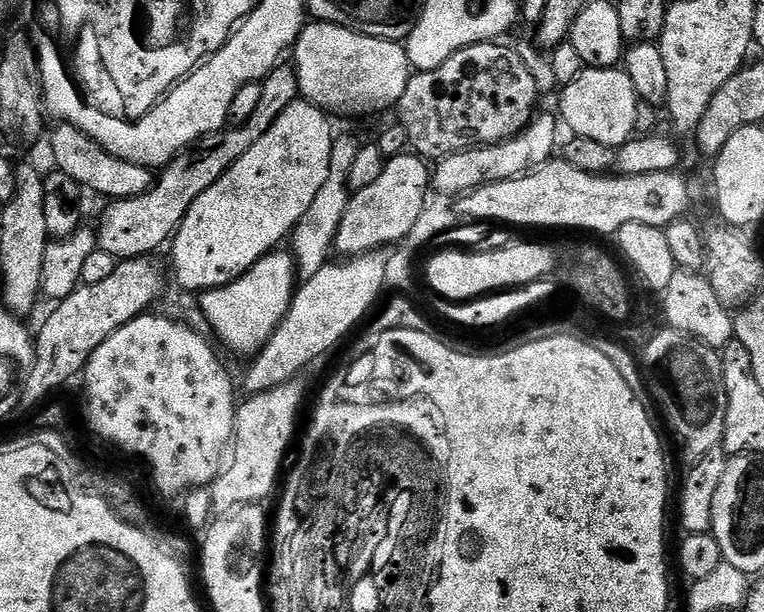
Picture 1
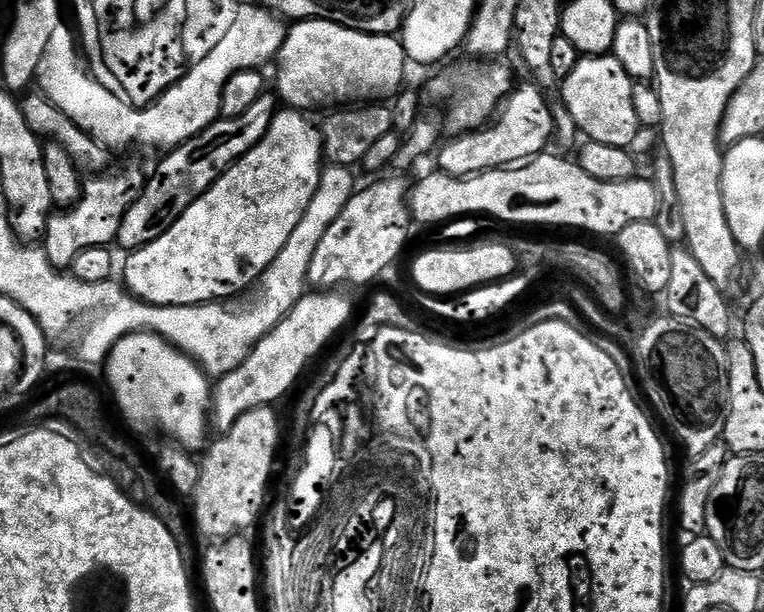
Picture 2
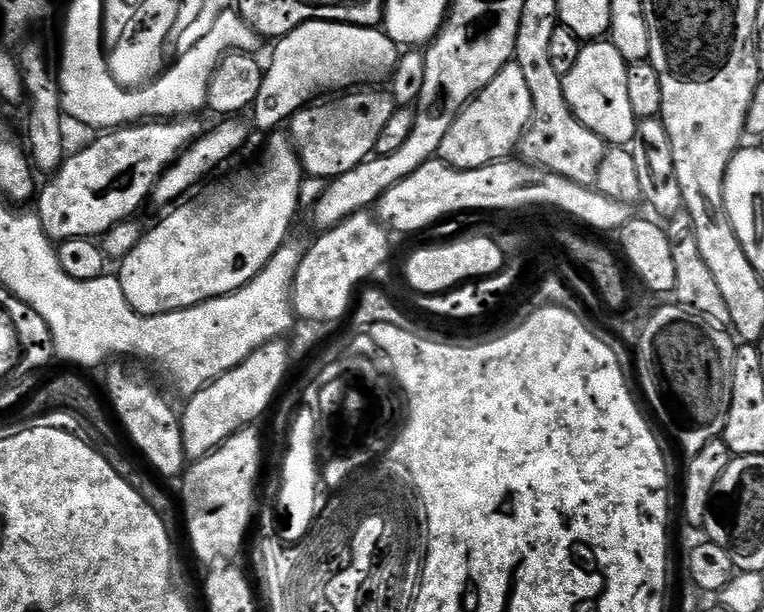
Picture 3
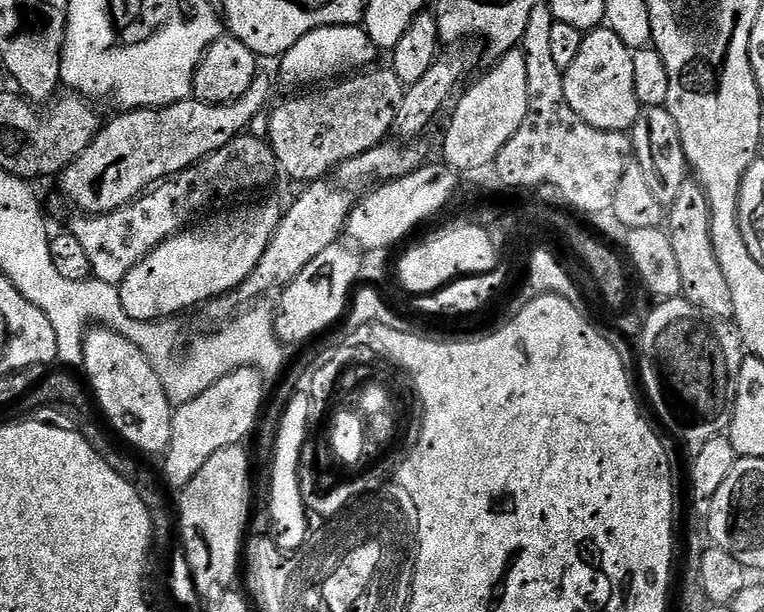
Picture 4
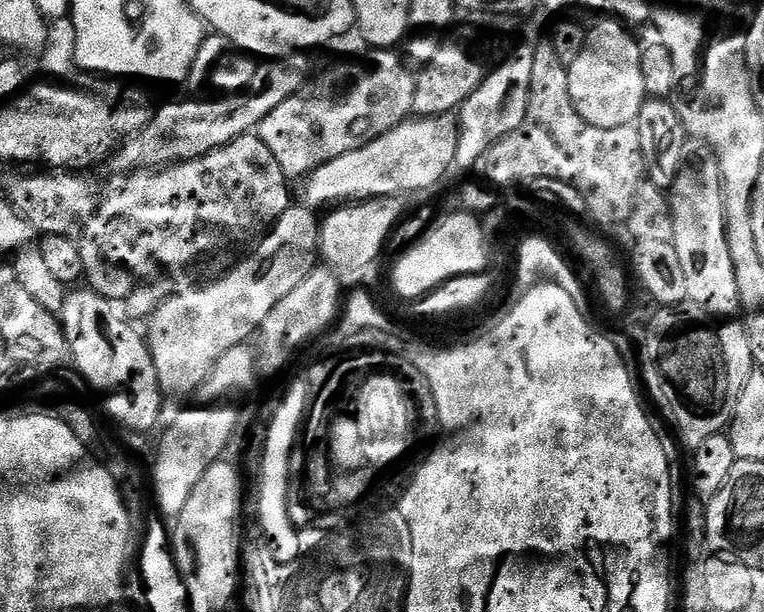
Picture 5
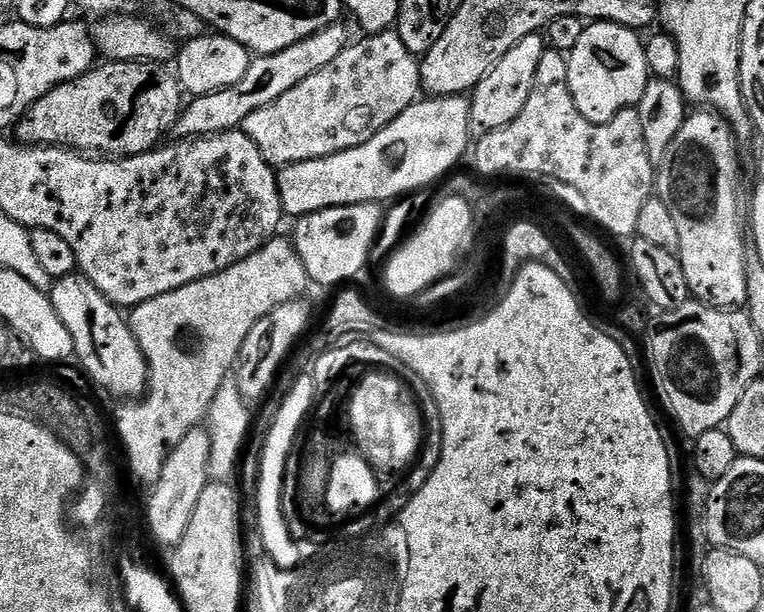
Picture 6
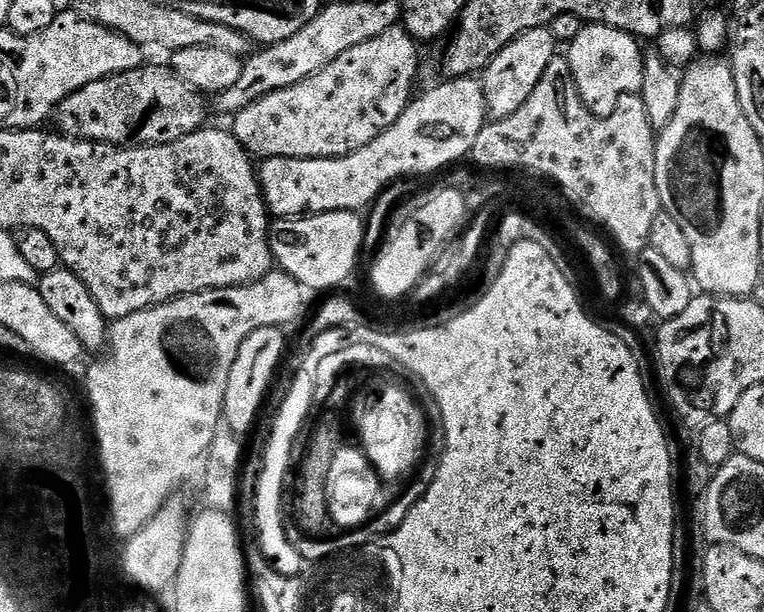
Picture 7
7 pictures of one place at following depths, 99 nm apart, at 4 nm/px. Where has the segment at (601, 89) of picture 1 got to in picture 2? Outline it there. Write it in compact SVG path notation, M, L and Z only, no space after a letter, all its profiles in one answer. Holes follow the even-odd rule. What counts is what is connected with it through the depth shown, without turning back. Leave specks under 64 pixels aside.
M584 56L578 66L574 66L574 74L563 77L562 104L574 118L577 129L583 135L585 132L588 140L631 149L636 135L642 132L638 114L634 114L633 83L632 77L622 70L622 62L618 62L615 56Z

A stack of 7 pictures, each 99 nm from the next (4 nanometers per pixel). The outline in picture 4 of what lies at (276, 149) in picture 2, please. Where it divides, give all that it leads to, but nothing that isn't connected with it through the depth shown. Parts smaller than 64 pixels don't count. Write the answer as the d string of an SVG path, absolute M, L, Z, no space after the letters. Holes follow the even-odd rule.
M248 204L245 208L212 216L208 224L196 222L184 231L177 232L169 240L162 241L153 252L146 254L146 258L142 258L142 262L138 262L138 266L134 266L134 270L130 270L130 274L126 274L124 281L118 285L122 310L126 310L126 314L138 322L167 320L179 317L179 312L184 312L195 304L204 306L225 294L235 293L246 282L246 278L250 278L262 254L266 254L266 246L270 246L272 235L278 230L281 215L281 205Z

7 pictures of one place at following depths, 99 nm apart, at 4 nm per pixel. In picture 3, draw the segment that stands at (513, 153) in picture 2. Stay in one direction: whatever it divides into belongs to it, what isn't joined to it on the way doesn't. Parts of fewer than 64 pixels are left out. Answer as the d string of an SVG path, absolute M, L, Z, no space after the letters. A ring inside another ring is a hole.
M514 62L507 64L494 78L494 82L490 82L490 86L482 89L458 114L454 126L450 126L446 138L442 138L439 159L449 164L451 168L462 170L478 170L478 166L490 166L499 160L509 159L519 149L520 140L531 120L532 99L530 89L526 86L526 77L522 74L522 66Z

